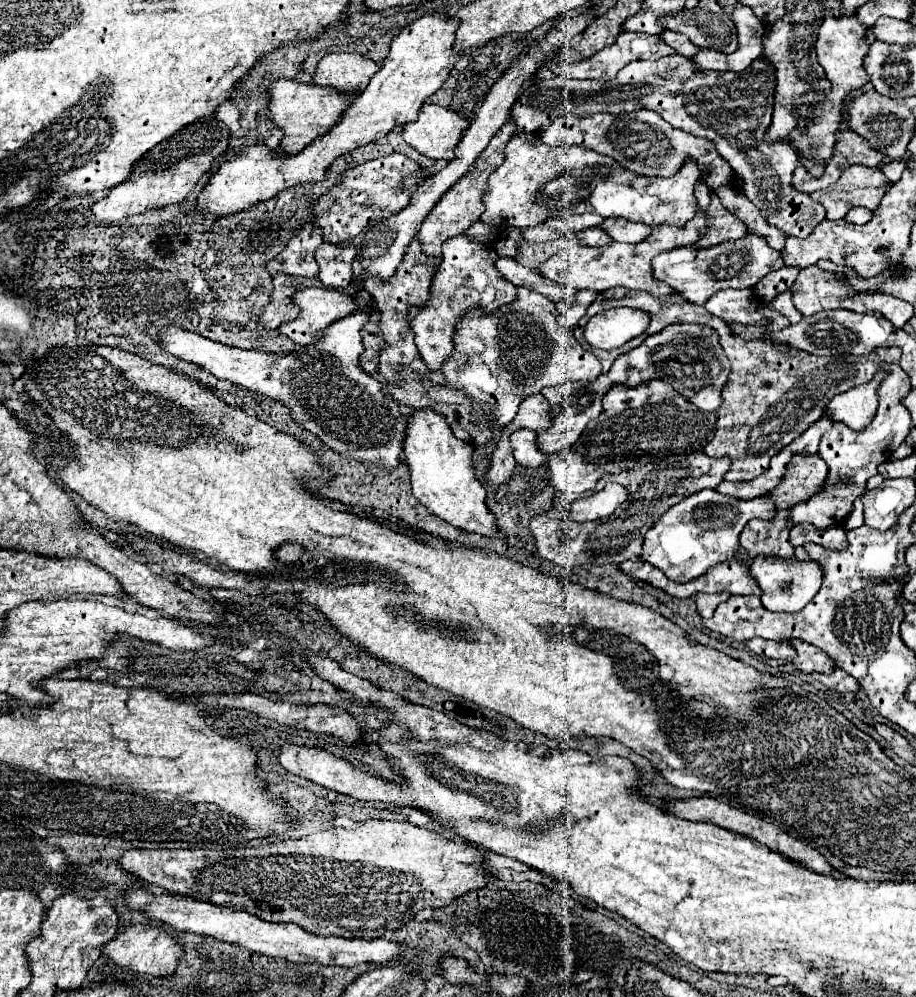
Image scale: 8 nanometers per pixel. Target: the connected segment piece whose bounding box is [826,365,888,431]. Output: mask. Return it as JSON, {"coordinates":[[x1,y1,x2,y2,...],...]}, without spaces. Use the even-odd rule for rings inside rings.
{"coordinates":[[880,365,880,369,876,369,872,381,868,381,860,387,852,387,842,395,836,395,828,403,826,413,834,421,842,421,848,427,852,427,854,431,864,429,864,425,868,425,876,413,878,387,880,387,884,375,888,375,888,365]]}

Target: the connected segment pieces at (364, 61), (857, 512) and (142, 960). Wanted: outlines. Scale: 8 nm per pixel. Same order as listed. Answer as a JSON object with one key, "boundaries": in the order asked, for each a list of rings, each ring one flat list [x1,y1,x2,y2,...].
{"boundaries":[[[332,53,318,63,314,81,320,87,332,87,352,97,368,85,370,77,378,69,380,67,368,57,352,53]],[[859,497,854,503,854,511,852,511,852,515,848,517,848,521,844,521,842,527,844,529,856,529,860,527,860,525,864,524,864,507,861,501,862,497]],[[134,925,118,933,112,941,108,941,108,945,102,947,102,953,108,955,110,961,118,967,128,969,132,975,146,975,146,979,150,979,152,975,172,975,178,965,178,959,182,957,182,949,170,935,166,935,162,929,144,925]]]}

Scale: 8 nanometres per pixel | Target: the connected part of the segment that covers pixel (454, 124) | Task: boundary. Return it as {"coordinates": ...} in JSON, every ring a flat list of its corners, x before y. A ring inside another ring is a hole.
{"coordinates":[[424,103,420,107,420,117,402,125,402,137,418,153,430,159,450,161,454,159,454,147,466,127,468,121,458,113,442,105]]}

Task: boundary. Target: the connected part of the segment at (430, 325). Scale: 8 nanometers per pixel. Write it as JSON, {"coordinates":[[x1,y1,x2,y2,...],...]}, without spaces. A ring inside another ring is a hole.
{"coordinates":[[458,235,452,239,446,239,442,245,442,263,436,269,436,275,432,279,432,291,430,291,430,301,422,309,420,315,412,321,412,331,416,333,416,347,420,351,422,361,430,371,438,371,446,359,454,351,454,333,458,321,470,313,472,309,484,311,484,315,494,313,502,305,508,305,516,299,516,287,508,281,504,281,496,269,492,267,492,261,496,259,496,251,490,245,478,245,468,241,466,235],[486,277,488,283,484,289,476,289,474,283,478,279]]}

